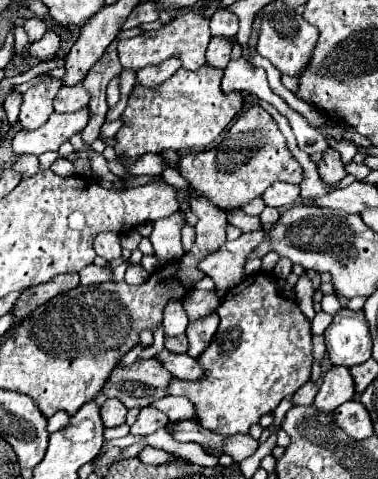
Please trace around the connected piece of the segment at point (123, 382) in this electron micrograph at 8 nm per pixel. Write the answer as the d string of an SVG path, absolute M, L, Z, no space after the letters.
M157 358L137 360L129 368L115 368L103 386L107 398L119 398L127 408L145 408L167 396L173 374Z

